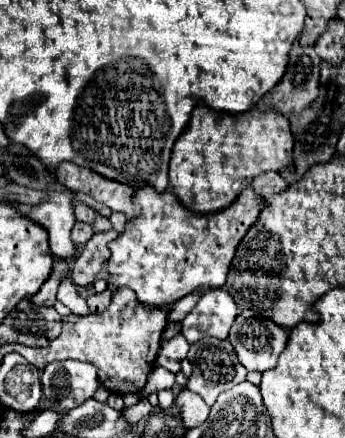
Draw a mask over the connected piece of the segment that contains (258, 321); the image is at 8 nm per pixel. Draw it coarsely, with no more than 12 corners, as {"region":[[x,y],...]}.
{"region":[[244,309],[228,339],[248,371],[278,365],[288,331]]}

